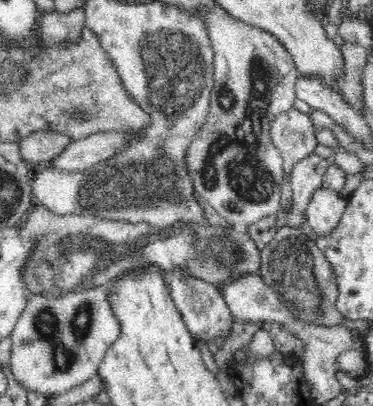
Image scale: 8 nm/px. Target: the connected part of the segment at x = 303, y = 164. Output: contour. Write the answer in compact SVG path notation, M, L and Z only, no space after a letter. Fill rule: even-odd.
M315 153L294 164L290 173L293 194L290 211L285 218L286 226L300 228L306 221L305 209L310 203L313 191L324 185L324 174L328 166L326 158Z

